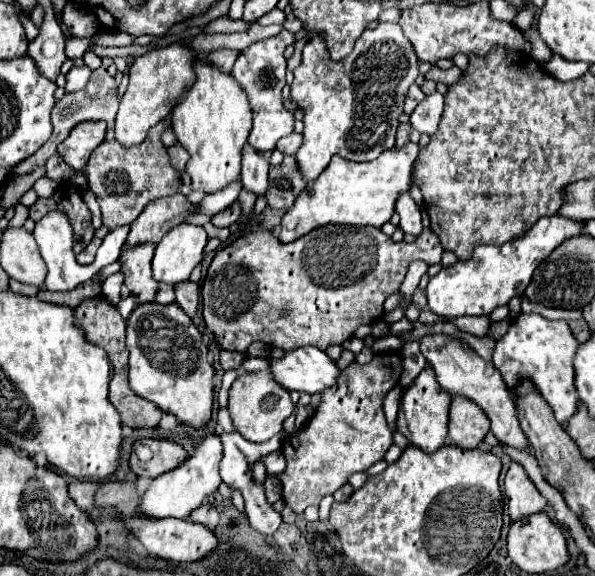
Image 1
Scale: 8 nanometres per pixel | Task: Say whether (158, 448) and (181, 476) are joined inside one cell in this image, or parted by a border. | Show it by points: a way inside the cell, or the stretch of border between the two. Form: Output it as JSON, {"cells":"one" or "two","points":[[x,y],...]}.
{"cells":"two","points":[[152,480],[166,474],[166,471],[174,470],[174,467],[181,466],[189,458],[189,452]]}

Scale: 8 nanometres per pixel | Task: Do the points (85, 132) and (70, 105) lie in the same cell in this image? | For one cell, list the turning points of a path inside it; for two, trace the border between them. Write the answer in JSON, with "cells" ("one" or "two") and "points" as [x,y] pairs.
{"cells":"two","points":[[57,152],[57,148],[65,142],[66,137],[80,123],[103,121],[109,124]]}

